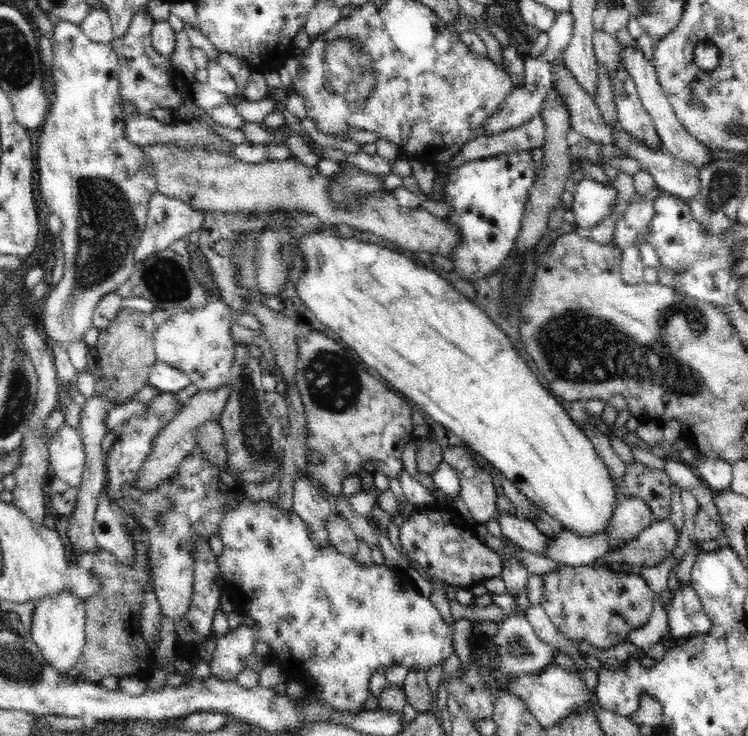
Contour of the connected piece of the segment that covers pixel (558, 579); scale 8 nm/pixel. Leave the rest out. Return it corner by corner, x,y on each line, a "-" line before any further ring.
592,562
590,565
580,567
560,566
555,571
543,575
544,594
540,605
551,618
554,626
564,636
576,642
585,642
594,648
607,650
611,646
626,641
628,633
644,626
652,614
656,593
637,572
621,574
621,572
612,571
610,565
602,566
599,562

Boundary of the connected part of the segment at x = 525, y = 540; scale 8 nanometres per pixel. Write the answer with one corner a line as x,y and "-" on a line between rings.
498,511
494,517
496,517
500,527
502,527
504,538
535,555
547,556
550,539
527,518

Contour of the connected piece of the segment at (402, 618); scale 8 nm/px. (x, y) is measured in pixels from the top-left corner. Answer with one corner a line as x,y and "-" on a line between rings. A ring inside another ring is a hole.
244,498
238,507
222,516
220,524
218,535
223,541
224,550
218,556
219,571
225,582
234,586
235,594
232,595
232,598
236,605
240,604
239,610
243,614
251,616
257,622
257,625
250,627
241,624
237,629
224,634
217,640
215,651
209,663
211,675
214,675
214,677
234,680
238,673
246,667
248,656
254,652
254,640
258,638
268,644
271,651
278,654
284,679
300,681
300,683
310,688
318,687
319,694
316,696
316,700
325,704
330,711
340,711
340,713
346,711
346,713
356,714
360,711
366,711
364,708
365,702
368,696
372,695
369,690
370,675
373,675
379,666
387,667
392,666
392,664
401,664
407,666
411,671
423,670
428,672
432,666
442,664
454,654
456,648
454,648
454,638
452,637
452,634
454,634
452,625
442,619
439,610
429,598
424,597
414,588
408,588
408,584
404,585
400,582
400,579
394,576
394,572
390,572
390,569
384,564
381,566
376,564
360,566
356,563
355,556
342,555
332,544
326,549
318,547
318,544
311,540
304,521
296,513
286,513
278,507
274,507
272,500
252,503
249,499

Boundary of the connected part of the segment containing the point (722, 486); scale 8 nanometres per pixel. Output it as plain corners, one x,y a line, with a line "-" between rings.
697,455
694,472
701,481
714,492
729,489
732,482
732,465
723,459

